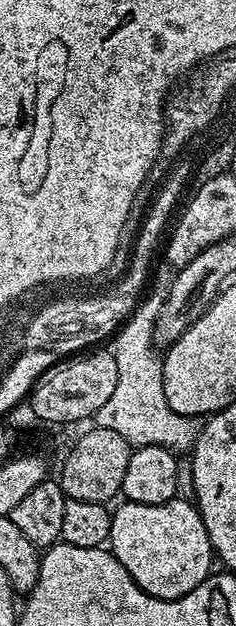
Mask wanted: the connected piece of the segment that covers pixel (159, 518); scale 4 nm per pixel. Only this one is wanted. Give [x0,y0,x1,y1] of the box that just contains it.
[107,497,215,598]

